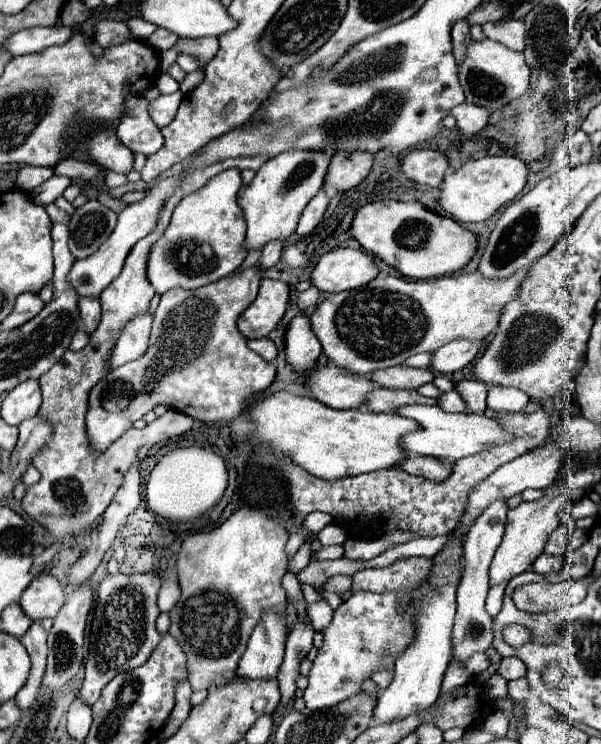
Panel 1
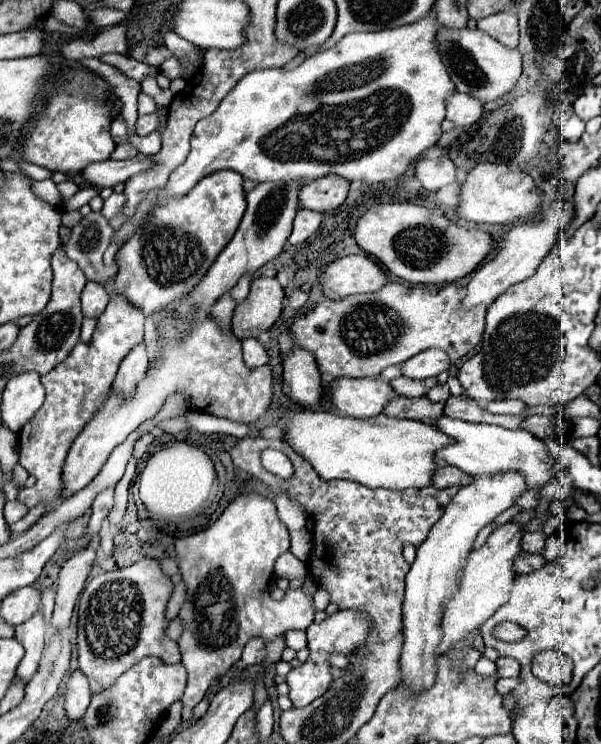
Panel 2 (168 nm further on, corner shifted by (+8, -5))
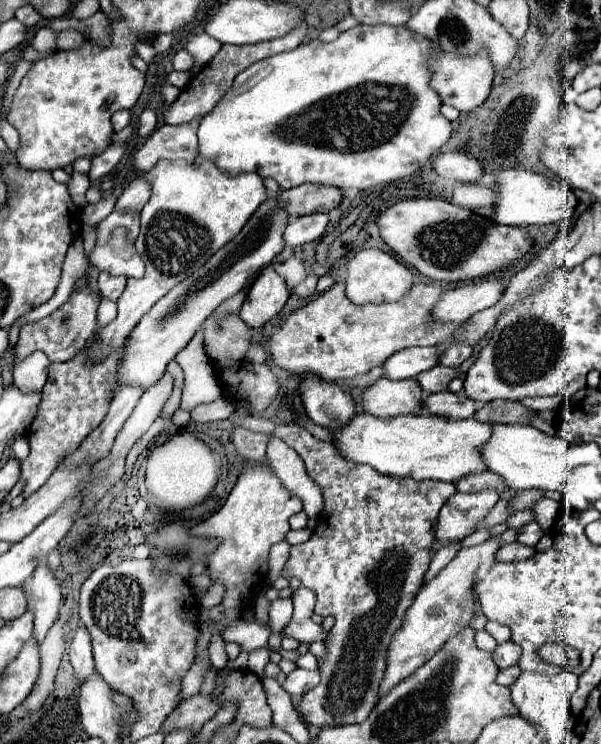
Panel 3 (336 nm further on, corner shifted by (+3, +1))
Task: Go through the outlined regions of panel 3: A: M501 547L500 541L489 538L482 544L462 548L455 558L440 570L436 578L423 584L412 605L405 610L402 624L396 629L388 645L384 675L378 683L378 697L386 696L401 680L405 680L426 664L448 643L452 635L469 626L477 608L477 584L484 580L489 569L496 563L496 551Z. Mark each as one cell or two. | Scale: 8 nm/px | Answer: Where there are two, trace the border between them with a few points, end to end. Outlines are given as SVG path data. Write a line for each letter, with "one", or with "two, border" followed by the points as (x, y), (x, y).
A: one

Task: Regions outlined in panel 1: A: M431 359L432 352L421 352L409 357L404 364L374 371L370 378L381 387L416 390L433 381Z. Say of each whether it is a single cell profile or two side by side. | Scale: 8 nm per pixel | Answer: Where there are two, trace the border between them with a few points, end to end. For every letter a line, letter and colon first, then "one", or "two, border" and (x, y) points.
A: two, border (404, 364), (411, 367), (429, 368)

